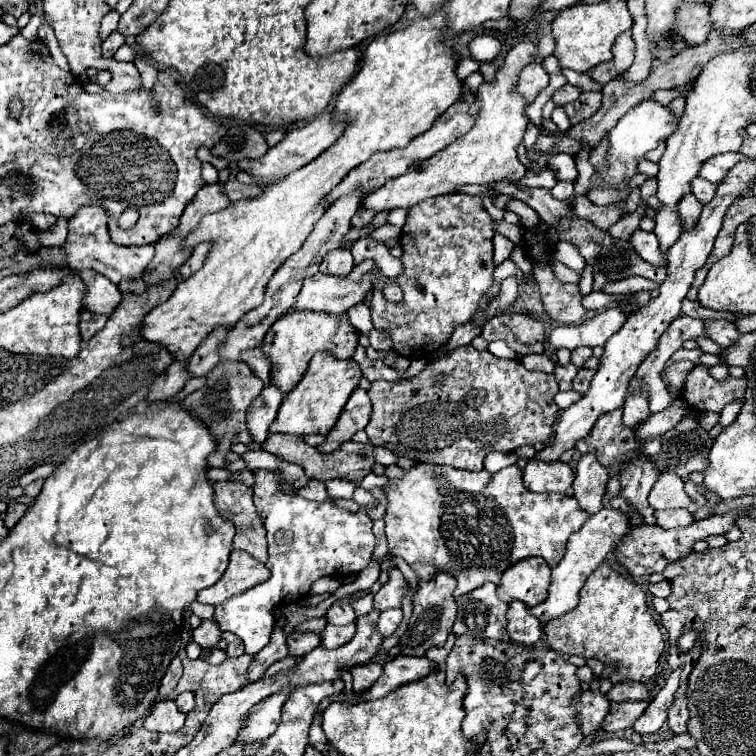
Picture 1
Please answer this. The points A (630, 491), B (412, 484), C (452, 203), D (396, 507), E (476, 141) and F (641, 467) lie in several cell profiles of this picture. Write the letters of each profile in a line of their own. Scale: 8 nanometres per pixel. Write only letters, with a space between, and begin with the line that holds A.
A F
B D
C
E

